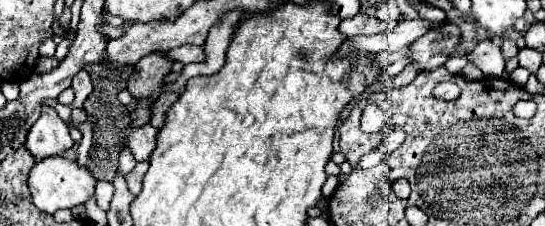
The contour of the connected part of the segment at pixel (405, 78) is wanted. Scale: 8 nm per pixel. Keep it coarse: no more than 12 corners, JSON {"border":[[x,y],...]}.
{"border":[[407,65],[395,79],[393,89],[409,85],[417,71],[415,65]]}

